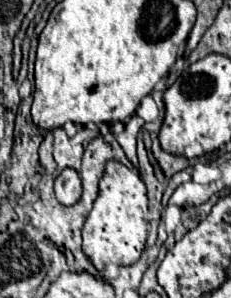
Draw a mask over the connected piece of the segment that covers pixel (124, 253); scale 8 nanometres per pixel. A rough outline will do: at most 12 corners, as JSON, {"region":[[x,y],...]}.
{"region":[[107,162],[83,226],[83,252],[103,272],[131,266],[147,240],[147,190]]}

